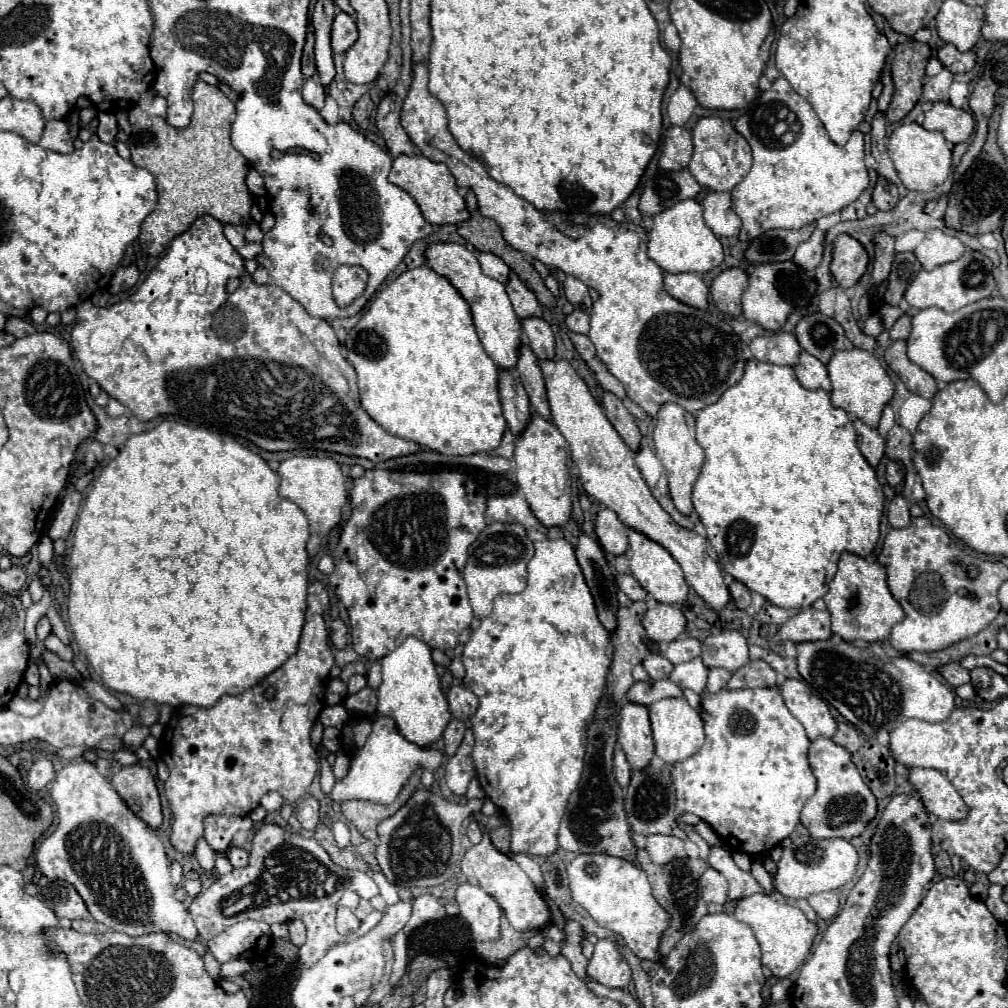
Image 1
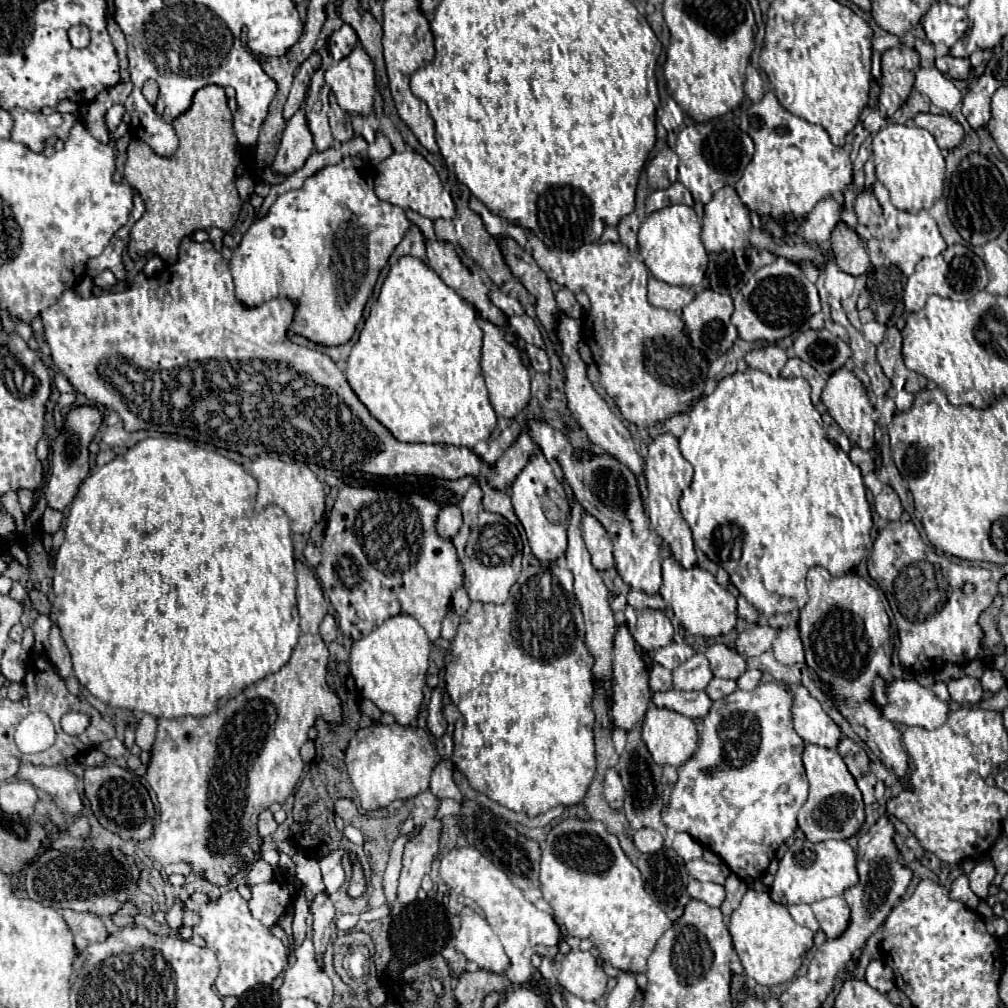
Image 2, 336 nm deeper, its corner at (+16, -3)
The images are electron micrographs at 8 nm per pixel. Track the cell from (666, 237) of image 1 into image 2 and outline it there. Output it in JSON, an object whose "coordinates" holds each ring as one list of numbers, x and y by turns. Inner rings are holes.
{"coordinates":[[670,205,648,215,638,231,638,251,652,277,668,285,694,287,700,284,705,278,709,262,708,253,700,239,700,231,702,225,698,221,698,215,688,205]]}

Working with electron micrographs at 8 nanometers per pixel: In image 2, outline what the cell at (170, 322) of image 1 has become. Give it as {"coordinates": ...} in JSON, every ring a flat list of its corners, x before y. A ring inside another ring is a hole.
{"coordinates":[[186,235,182,239,182,243,180,243,176,263,164,267,162,271,158,271,152,277,148,277,144,271,140,271,134,277,134,281,124,291,118,291,118,293,116,291,106,291,102,295,92,295,92,297,86,299,86,297,76,295,72,289,68,289,68,291,64,291,64,295,60,297,60,301,56,305,42,311,42,323,44,323,44,335,46,335,46,341,50,345,54,365,68,377,68,381,74,385,76,391,86,395,90,401,116,411,118,417,124,421,126,431,150,429,150,431,160,431,160,433,168,433,168,435,178,435,178,437,184,435,186,439,202,443,206,447,232,449,232,451,238,451,240,455,246,455,246,457,260,455,262,451,278,453,280,457,302,461,302,463,314,463,314,465,326,467,330,471,338,471,338,473,364,471,364,473,384,475,384,477,394,477,394,475,434,475,434,477,442,477,442,479,460,479,464,475,474,475,475,478,484,478,492,487,498,487,498,489,508,487,516,479,516,475,522,471,528,457,534,453,536,447,534,447,534,441,532,441,528,431,522,431,518,435,514,445,510,445,504,451,504,455,498,459,498,463,494,467,486,467,486,464,466,447,422,445,422,443,402,443,402,441,398,441,382,423,378,423,368,413,368,409,354,395,354,391,348,385,344,373,336,367,336,363,326,353,322,353,318,349,310,349,310,347,300,347,300,345,296,345,296,343,292,343,288,339,286,333,290,329,290,323,294,321,296,309,298,309,298,305,294,301,290,301,288,297,276,297,276,299,266,301,266,303,262,303,258,307,248,307,248,305,240,303,236,299,236,295,234,295,234,283,232,283,232,275,230,275,230,269,228,269,228,261,220,255,220,251,214,249,212,241,198,243,190,235]]}

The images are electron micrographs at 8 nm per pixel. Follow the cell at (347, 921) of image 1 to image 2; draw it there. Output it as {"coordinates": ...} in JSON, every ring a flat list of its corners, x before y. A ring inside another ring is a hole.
{"coordinates":[[316,895,310,901,310,913,314,917,312,941,314,941,314,947,316,947,316,953,322,955,326,951,326,945,328,945,330,933,332,933,330,927,332,927,332,921,334,921,334,905,326,895]]}

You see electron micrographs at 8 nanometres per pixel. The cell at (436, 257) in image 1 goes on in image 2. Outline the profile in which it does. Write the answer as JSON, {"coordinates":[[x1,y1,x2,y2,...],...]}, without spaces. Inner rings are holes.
{"coordinates":[[476,311,476,319,480,329,484,331,484,343,482,343,482,373,486,379,486,387,490,393,490,403,496,409,496,413,504,415,504,417,516,417,530,401,530,375,528,369,524,367,518,349,506,339,506,333,494,325,492,321,484,319,478,311]]}

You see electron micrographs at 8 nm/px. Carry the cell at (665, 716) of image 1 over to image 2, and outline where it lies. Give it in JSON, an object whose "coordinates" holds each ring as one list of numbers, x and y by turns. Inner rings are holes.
{"coordinates":[[652,707,642,725,642,741,658,765,684,765,698,747,698,731,690,717]]}

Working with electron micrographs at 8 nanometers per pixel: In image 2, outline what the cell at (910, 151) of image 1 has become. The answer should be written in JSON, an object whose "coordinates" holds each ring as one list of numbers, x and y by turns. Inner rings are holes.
{"coordinates":[[888,125,874,135,874,165,876,177,890,191,894,207,904,211,930,209,934,201,942,197,944,187,944,157,934,141,934,137,920,127]]}

